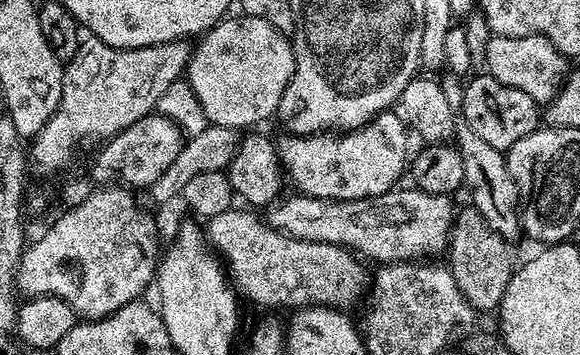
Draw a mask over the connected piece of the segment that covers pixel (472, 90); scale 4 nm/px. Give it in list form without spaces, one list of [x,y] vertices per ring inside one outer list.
[[[479,73],[470,79],[471,83],[468,81],[464,85],[462,121],[490,147],[506,152],[513,144],[517,144],[517,140],[521,140],[521,136],[529,136],[533,131],[539,129],[541,106],[520,88],[501,84],[500,80],[489,73]]]

